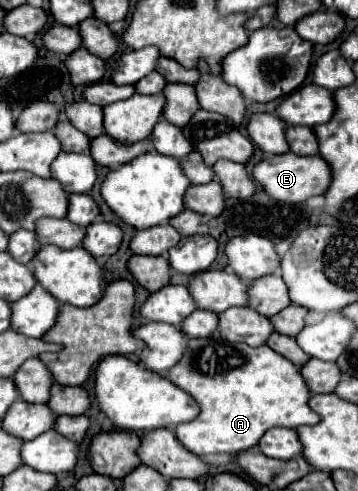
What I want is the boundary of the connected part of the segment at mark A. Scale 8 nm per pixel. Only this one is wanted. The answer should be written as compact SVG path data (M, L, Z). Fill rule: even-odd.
M220 337L188 339L182 359L166 373L166 379L172 381L176 387L184 389L200 405L200 413L196 419L174 427L176 439L198 457L214 453L236 455L244 449L254 447L260 441L260 437L272 427L296 429L302 425L316 425L316 421L320 421L316 413L308 409L310 391L306 389L304 379L300 377L300 369L288 363L288 359L280 357L276 351L268 349L268 345L248 347L244 343L230 343Z

